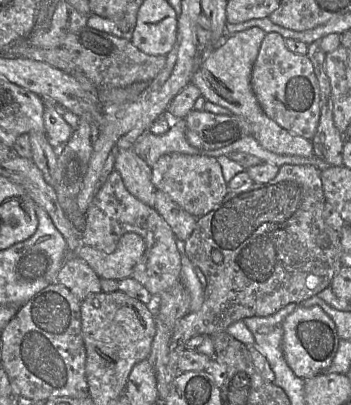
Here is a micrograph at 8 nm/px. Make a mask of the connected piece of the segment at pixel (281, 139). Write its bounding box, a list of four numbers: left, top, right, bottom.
[191,27,314,156]

